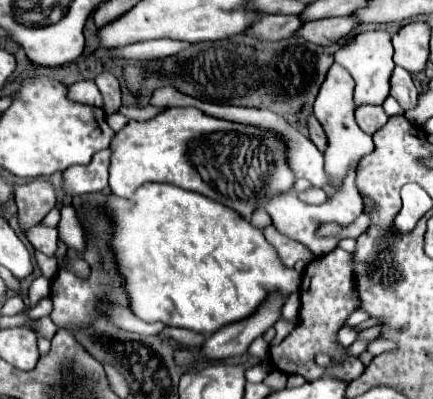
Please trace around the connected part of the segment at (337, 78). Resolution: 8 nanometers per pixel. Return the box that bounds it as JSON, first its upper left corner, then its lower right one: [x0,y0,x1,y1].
[314,65,374,193]

